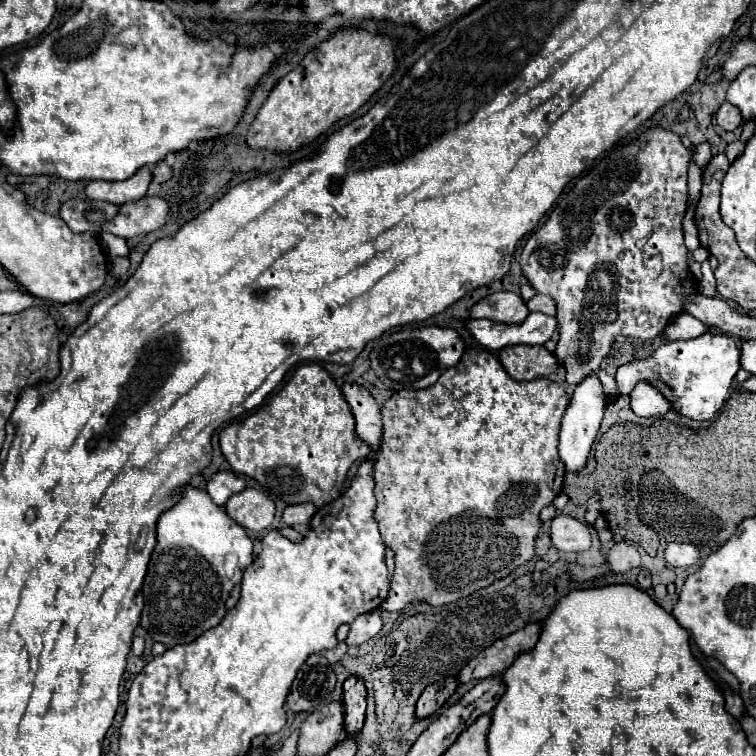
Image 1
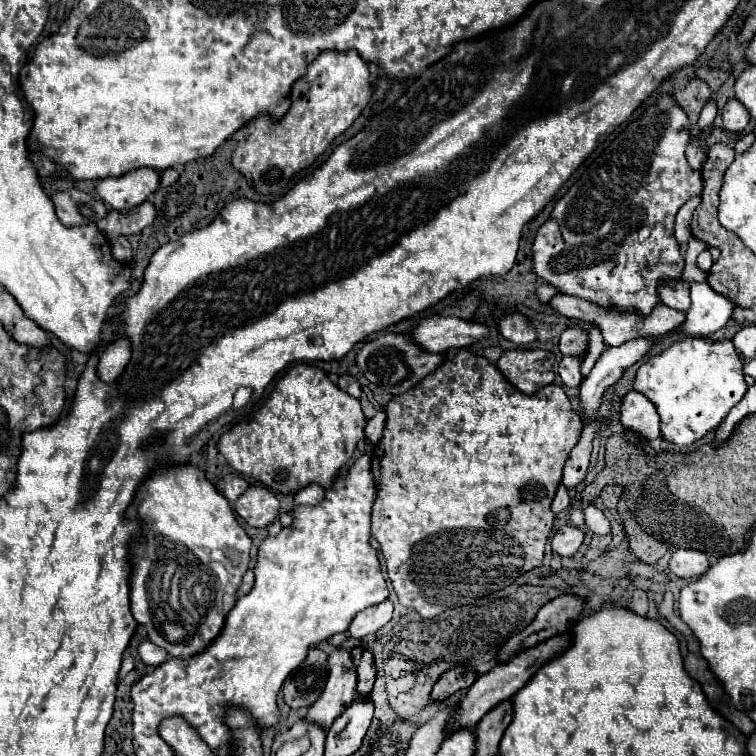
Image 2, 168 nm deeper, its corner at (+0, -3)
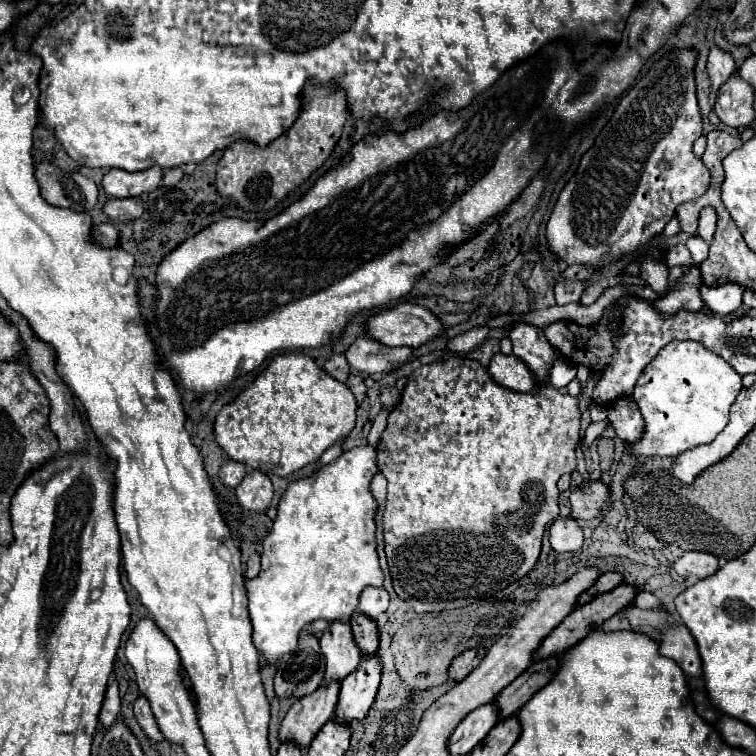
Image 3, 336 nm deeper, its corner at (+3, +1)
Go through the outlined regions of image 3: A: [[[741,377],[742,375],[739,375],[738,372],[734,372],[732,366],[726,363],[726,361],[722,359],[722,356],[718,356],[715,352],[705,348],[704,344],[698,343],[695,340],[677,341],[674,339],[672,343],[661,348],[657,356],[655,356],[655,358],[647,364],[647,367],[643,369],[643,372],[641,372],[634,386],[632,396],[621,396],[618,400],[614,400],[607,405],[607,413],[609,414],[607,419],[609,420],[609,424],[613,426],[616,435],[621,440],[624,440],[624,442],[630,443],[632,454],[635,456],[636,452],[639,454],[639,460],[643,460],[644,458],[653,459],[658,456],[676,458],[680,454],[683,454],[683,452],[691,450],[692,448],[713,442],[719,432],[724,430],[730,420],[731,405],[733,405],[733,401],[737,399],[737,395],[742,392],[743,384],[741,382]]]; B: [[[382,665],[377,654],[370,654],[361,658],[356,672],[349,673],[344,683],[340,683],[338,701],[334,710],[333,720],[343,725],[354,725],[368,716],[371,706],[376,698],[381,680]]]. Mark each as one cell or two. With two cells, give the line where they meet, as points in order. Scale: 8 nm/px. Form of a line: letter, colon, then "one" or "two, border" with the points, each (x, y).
A: two, border (632, 396), (644, 420), (644, 432), (637, 441), (630, 443)
B: one

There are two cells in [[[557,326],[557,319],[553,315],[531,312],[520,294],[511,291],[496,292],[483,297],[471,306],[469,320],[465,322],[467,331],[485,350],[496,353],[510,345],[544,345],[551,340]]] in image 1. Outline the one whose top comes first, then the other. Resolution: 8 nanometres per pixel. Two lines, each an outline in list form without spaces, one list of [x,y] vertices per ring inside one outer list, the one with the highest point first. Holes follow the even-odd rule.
[[[511,291],[496,292],[483,297],[471,306],[469,320],[489,319],[496,323],[521,323],[531,311],[520,294]]]
[[[531,312],[521,323],[496,323],[489,319],[467,320],[467,331],[485,350],[496,353],[510,345],[544,345],[557,326],[553,315]]]

